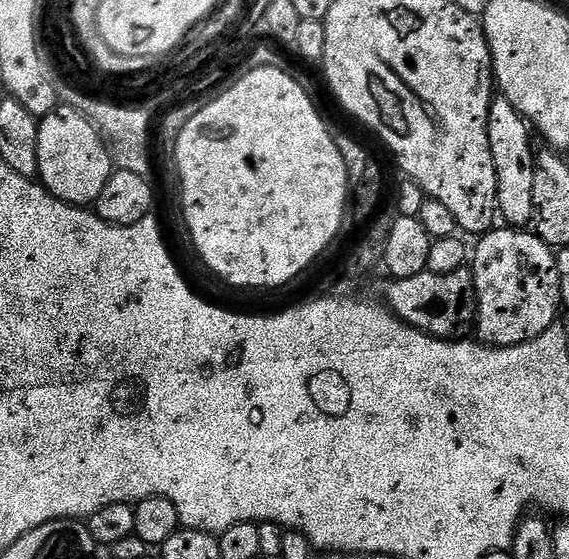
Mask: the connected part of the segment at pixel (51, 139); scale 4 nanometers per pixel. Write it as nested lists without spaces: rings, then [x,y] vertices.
[[[69,107],[56,108],[39,120],[36,159],[40,184],[53,197],[79,207],[90,207],[97,202],[116,169],[98,128],[84,114]]]

